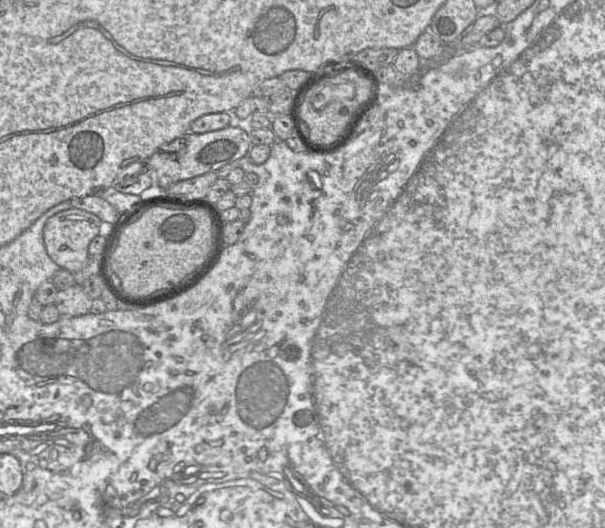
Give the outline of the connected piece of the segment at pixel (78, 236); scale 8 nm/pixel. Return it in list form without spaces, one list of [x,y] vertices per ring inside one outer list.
[[[73,208],[50,217],[43,230],[43,240],[49,257],[61,268],[72,273],[79,271],[89,258],[90,242],[99,235],[102,220],[91,212]]]

